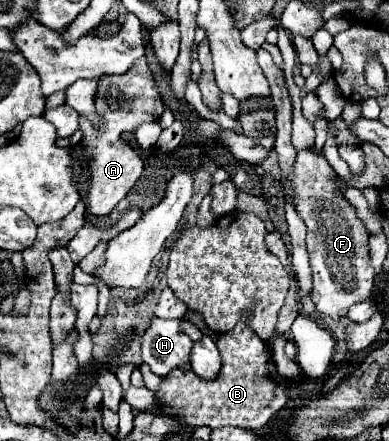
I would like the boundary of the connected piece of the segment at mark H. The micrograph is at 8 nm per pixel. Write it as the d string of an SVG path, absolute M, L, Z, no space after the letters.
M154 316L142 336L142 360L154 374L166 376L178 366L190 366L190 344L192 340L182 332L178 320Z

